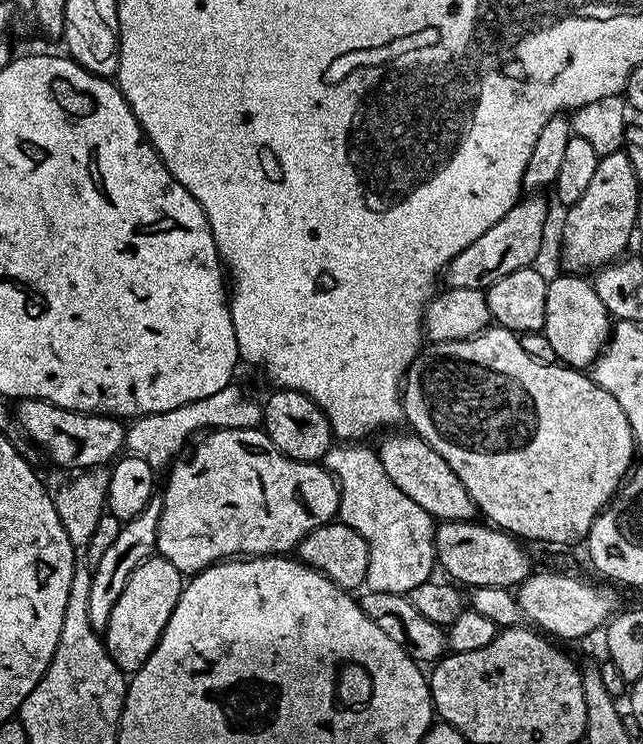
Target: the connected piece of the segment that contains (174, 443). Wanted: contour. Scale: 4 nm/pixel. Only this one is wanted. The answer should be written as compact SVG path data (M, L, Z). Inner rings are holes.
M236 387L223 388L218 390L218 394L210 394L210 398L198 398L186 406L178 406L178 410L135 417L124 433L125 449L131 455L150 462L152 468L164 470L173 459L172 452L178 451L195 432L218 428L260 428L264 418L263 407Z

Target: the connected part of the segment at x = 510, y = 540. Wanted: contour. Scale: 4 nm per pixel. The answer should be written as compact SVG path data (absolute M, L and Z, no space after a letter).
M443 521L436 530L437 565L444 567L457 585L468 584L469 589L498 586L512 590L519 586L534 571L523 546L517 537L484 522Z

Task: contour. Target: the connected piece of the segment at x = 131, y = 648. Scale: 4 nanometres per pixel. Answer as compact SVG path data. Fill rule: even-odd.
M158 554L142 562L142 566L138 566L138 570L130 574L130 582L126 582L126 590L122 590L114 610L110 610L110 622L102 633L108 657L118 665L121 672L131 674L144 665L146 658L160 641L160 635L166 630L166 622L170 622L174 606L178 606L178 598L185 583L181 572Z

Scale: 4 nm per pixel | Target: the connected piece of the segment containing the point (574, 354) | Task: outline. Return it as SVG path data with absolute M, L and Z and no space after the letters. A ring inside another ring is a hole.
M563 274L564 276L555 276L549 281L546 294L546 322L542 329L542 336L548 339L548 344L552 347L552 352L559 363L577 370L587 369L595 365L596 359L604 351L610 335L612 324L611 317L602 300L598 298L595 287L588 281L584 280L578 274Z

